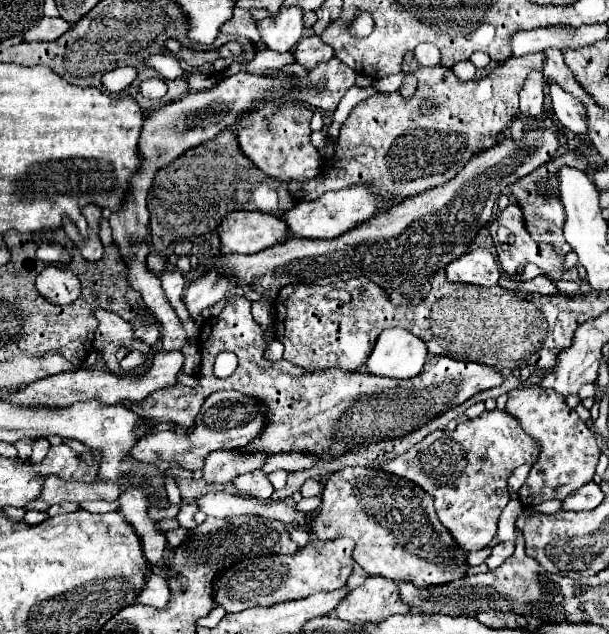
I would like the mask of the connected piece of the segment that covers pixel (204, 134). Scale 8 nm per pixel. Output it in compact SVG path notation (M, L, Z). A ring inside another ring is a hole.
M331 58L329 62L321 62L315 68L307 70L305 76L289 76L289 78L265 78L259 74L239 72L233 76L223 78L215 88L203 90L203 92L189 92L181 100L171 102L159 110L153 110L141 128L139 138L139 154L143 156L143 162L135 174L129 178L129 190L125 196L125 202L121 204L119 212L113 212L109 216L113 238L121 250L123 258L129 258L129 240L145 240L147 228L149 228L149 210L147 210L147 192L151 186L151 180L155 172L161 166L167 166L177 156L181 156L185 150L199 146L211 138L215 138L221 130L227 126L237 124L241 116L245 116L249 110L255 110L265 100L277 100L277 102L293 102L307 108L319 108L325 112L335 112L345 92L355 84L357 72L345 66L339 58Z

